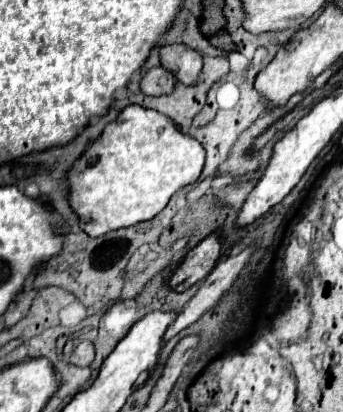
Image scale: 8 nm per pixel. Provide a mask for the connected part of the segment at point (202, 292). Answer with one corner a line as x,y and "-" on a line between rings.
254,245
248,247
248,249
244,249
238,255
226,257
226,259
222,259
222,261
218,261
214,265
214,269
210,271
210,275
202,281
202,285
196,291
196,295
184,305
184,309
178,313
178,317
170,323
168,331
164,333
164,343
168,339
172,339
174,335
178,335
182,329
186,329
192,323
196,323
206,311
210,311
222,299
222,295
236,281
240,269
248,263
252,251
254,251

